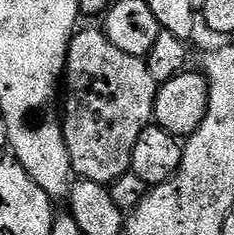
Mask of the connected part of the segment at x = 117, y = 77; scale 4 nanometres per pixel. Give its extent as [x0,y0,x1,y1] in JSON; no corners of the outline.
[61,30,159,185]

